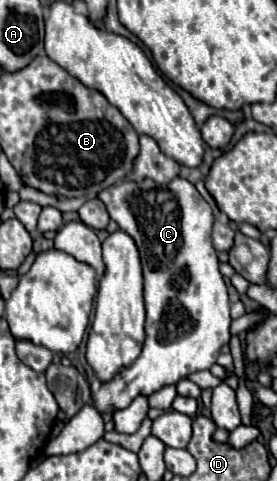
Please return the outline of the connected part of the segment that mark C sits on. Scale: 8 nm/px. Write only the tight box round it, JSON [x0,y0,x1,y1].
[92,176,230,412]

